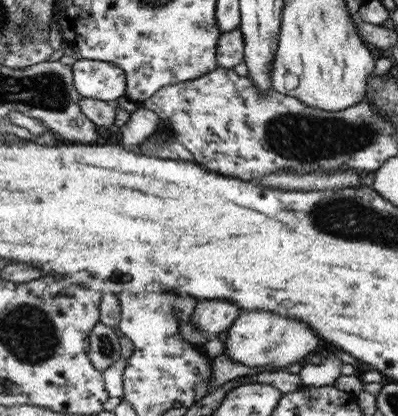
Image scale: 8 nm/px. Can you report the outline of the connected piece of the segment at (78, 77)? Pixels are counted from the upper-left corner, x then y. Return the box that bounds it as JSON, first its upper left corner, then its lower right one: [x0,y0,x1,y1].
[72,59,125,102]

